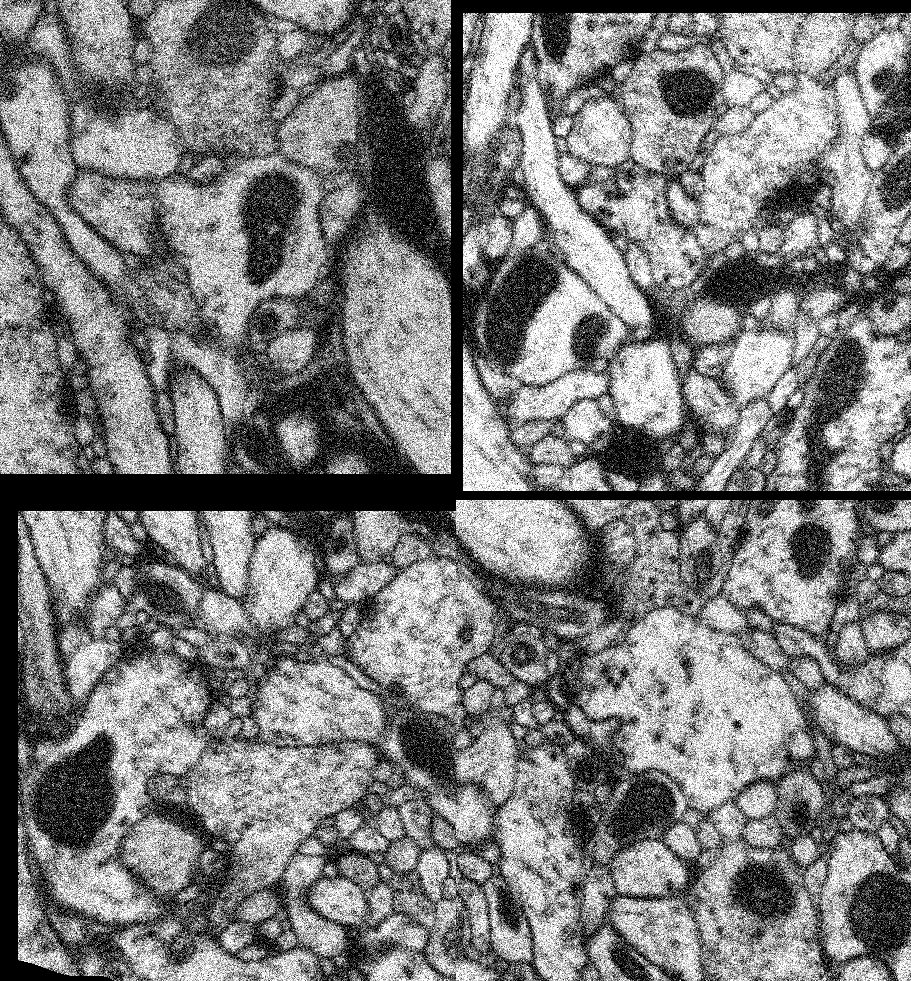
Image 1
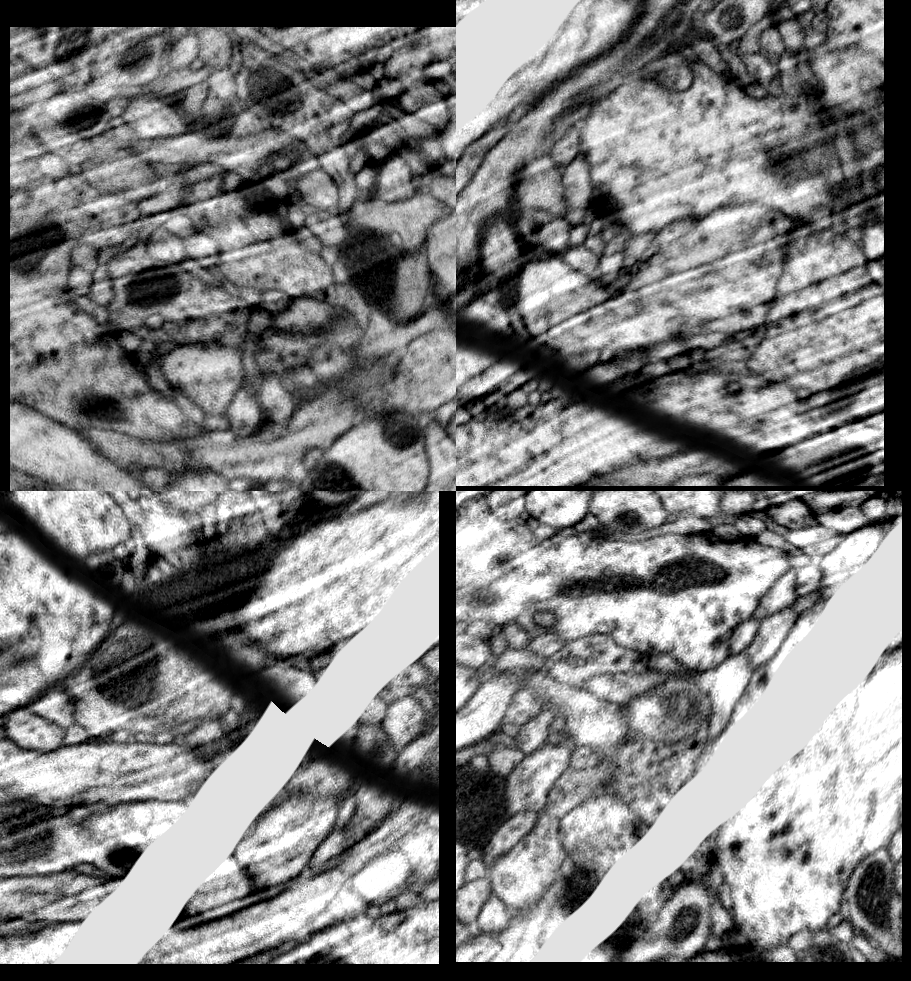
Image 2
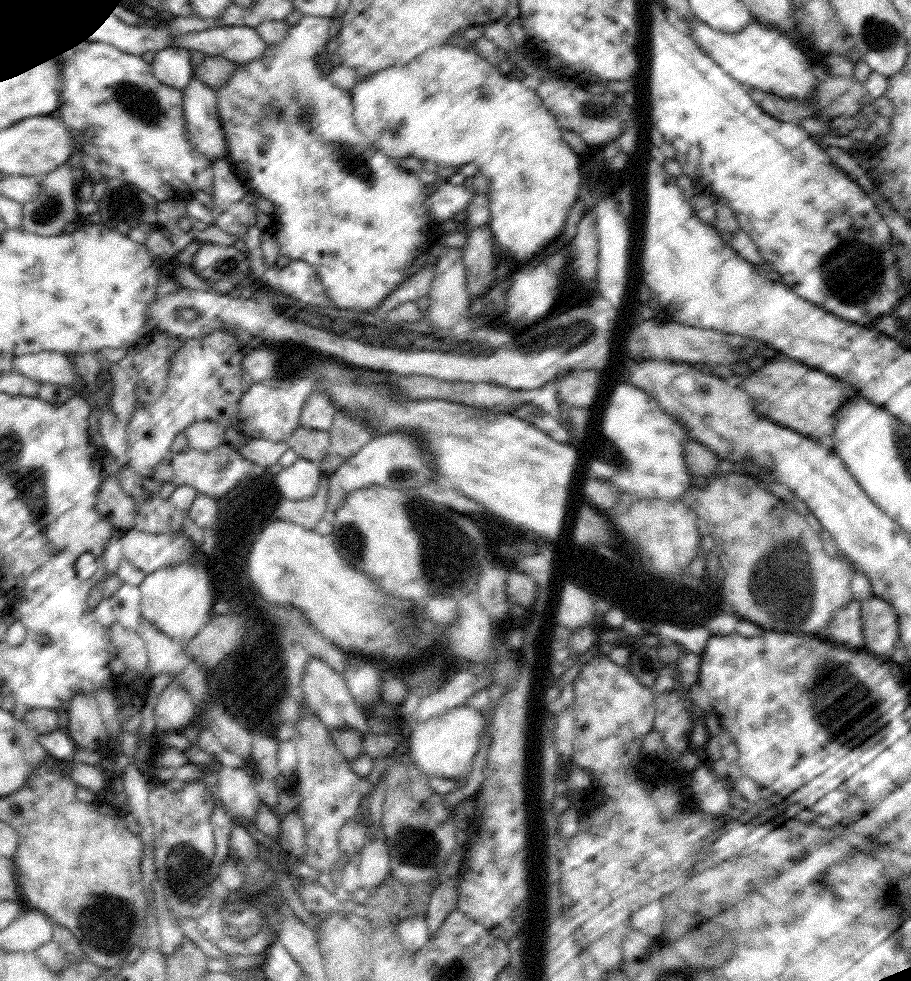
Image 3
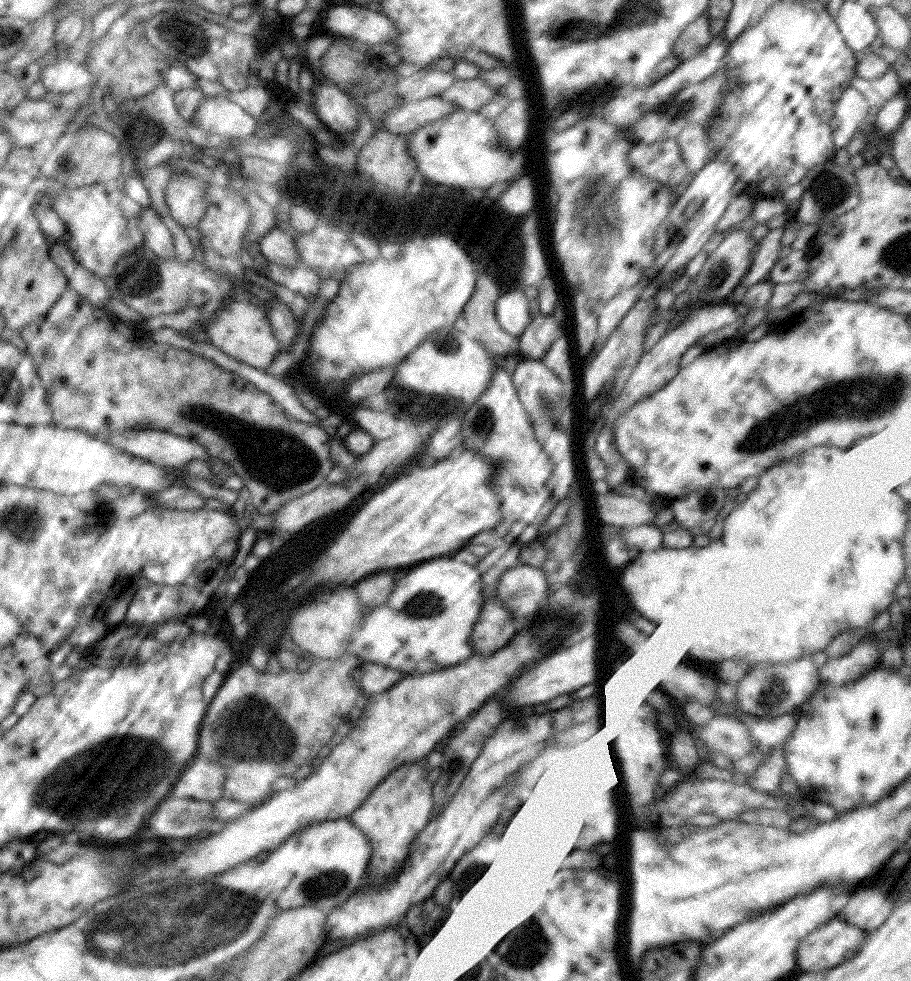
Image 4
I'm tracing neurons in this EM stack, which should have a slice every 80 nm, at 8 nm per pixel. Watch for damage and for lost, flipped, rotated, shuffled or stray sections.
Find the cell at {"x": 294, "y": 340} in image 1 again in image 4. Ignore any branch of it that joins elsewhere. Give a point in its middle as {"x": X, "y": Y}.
{"x": 522, "y": 590}

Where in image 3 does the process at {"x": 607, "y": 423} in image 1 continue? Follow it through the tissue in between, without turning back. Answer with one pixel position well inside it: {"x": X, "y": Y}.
{"x": 297, "y": 479}

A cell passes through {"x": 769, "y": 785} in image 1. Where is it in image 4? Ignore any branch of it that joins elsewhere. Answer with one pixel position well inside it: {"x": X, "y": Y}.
{"x": 859, "y": 29}

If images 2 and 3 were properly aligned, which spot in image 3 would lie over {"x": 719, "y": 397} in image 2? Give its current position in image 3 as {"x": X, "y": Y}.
{"x": 547, "y": 16}

